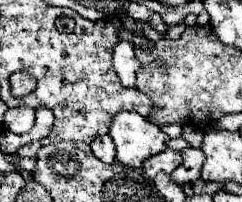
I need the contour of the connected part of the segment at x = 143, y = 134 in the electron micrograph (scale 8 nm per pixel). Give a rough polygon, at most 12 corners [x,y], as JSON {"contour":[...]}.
{"contour":[[130,111],[110,123],[116,159],[126,167],[162,153],[170,139]]}

